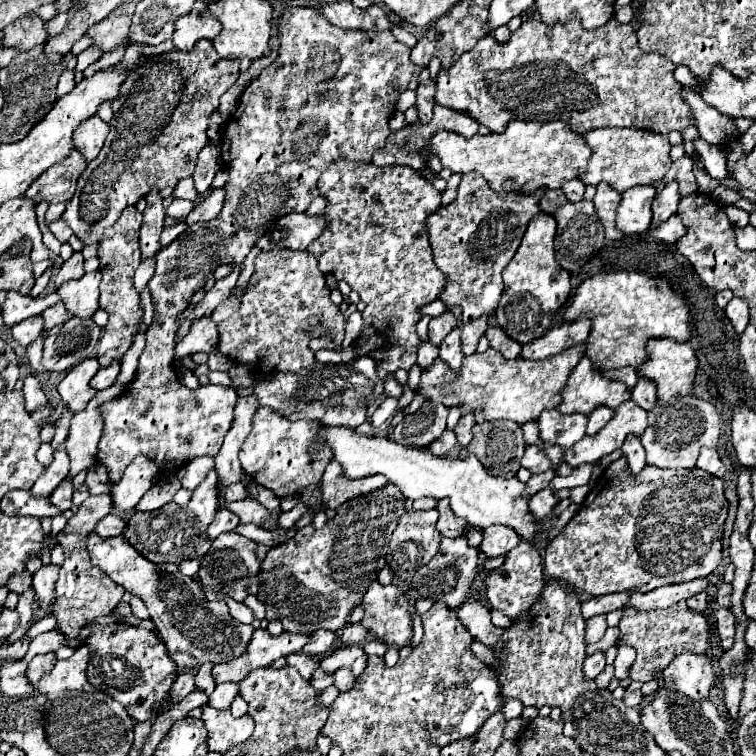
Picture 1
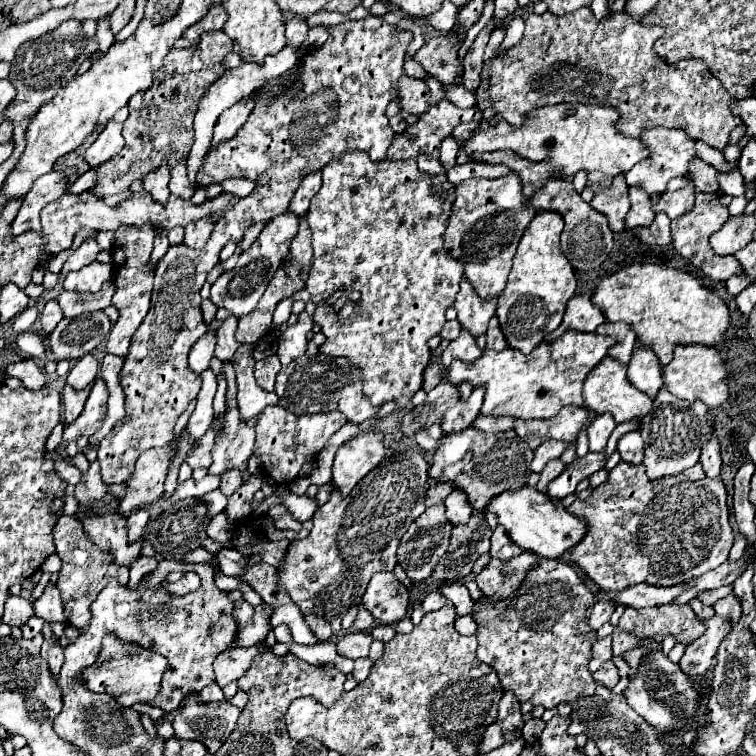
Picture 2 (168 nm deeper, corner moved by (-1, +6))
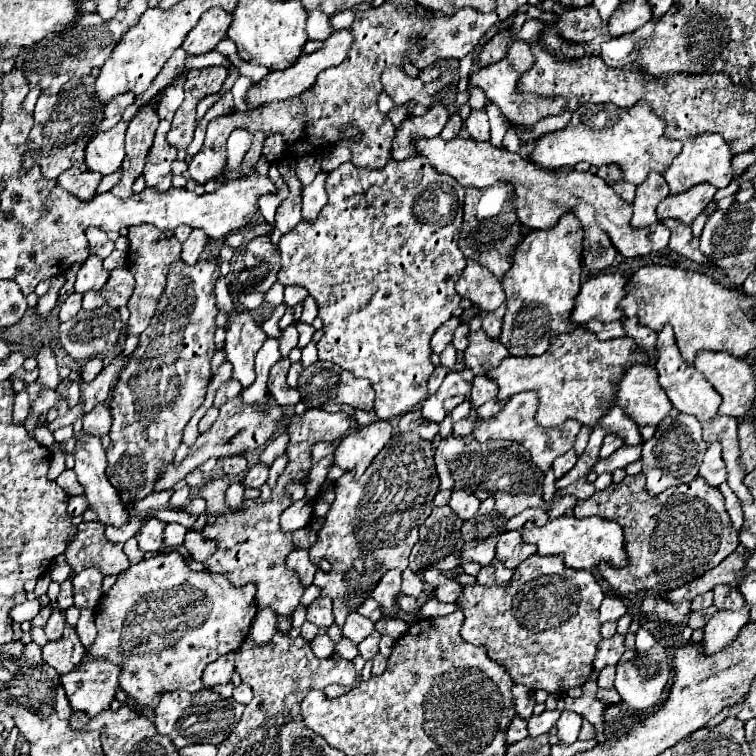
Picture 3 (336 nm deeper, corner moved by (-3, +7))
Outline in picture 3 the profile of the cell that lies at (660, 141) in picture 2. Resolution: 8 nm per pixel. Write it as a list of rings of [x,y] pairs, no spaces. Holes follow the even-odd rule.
[[[701,134],[701,136],[695,136],[693,140],[683,142],[681,154],[677,154],[673,158],[669,168],[665,168],[665,172],[661,176],[667,182],[671,194],[681,194],[701,182],[713,184],[717,188],[725,188],[731,182],[731,158],[733,158],[733,154],[731,154],[727,142],[719,134]]]

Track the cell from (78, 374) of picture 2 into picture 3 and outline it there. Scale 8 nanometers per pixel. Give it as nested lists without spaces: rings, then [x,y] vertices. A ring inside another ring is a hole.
[[[91,358],[91,360],[85,362],[85,366],[81,370],[81,378],[85,382],[91,382],[101,372],[101,368],[103,368],[103,360],[101,358]]]

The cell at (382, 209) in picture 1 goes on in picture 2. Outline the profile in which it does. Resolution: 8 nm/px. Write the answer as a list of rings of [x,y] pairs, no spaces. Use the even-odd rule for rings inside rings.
[[[343,153],[343,155],[335,157],[331,163],[325,165],[325,169],[323,169],[323,185],[321,185],[319,193],[311,199],[311,207],[309,207],[309,213],[307,213],[309,227],[311,227],[311,233],[313,233],[313,251],[315,251],[311,269],[303,271],[299,265],[291,265],[291,263],[285,265],[285,271],[291,273],[291,277],[303,279],[305,289],[309,291],[311,301],[315,303],[313,321],[321,325],[321,333],[325,335],[325,343],[319,347],[319,351],[325,353],[325,355],[331,355],[331,357],[345,357],[349,361],[349,365],[361,369],[361,375],[363,375],[363,393],[371,399],[373,405],[385,405],[389,401],[395,401],[397,409],[405,409],[411,403],[411,397],[423,385],[423,369],[427,367],[427,363],[431,359],[427,341],[433,335],[437,335],[441,331],[441,327],[445,325],[445,321],[447,321],[445,319],[445,311],[449,307],[453,307],[455,295],[459,291],[459,283],[463,279],[463,265],[455,257],[451,257],[447,253],[447,249],[443,247],[443,233],[447,229],[447,219],[451,215],[453,201],[455,201],[455,185],[449,183],[447,175],[429,175],[429,173],[423,173],[423,171],[419,171],[415,159],[405,159],[405,161],[385,159],[381,163],[375,163],[375,161],[371,161],[367,157],[367,153]],[[339,289],[359,291],[361,297],[359,297],[359,309],[355,309],[351,313],[351,323],[349,323],[349,317],[345,321],[335,323],[335,335],[337,337],[333,337],[333,313],[337,313],[337,311],[335,311],[333,305],[323,305],[323,301],[329,299]]]

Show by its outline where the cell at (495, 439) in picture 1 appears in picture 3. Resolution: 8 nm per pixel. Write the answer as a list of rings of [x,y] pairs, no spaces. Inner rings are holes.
[[[449,436],[443,438],[435,450],[435,466],[443,490],[467,490],[479,500],[493,496],[497,510],[513,518],[525,508],[541,506],[543,472],[531,462],[529,450],[513,440],[487,440],[479,442],[475,436]]]

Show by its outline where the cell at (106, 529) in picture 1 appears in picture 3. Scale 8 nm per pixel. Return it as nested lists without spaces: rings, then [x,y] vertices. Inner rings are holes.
[[[149,516],[149,518],[143,520],[141,530],[135,534],[135,538],[139,542],[139,548],[143,552],[149,552],[149,550],[153,552],[153,550],[159,550],[161,548],[161,542],[163,542],[163,526],[165,524],[161,520],[153,518],[153,516]]]

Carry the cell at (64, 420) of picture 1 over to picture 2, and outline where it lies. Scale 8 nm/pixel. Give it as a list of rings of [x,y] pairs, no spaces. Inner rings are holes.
[[[93,383],[87,385],[85,389],[77,391],[71,385],[65,385],[65,389],[63,389],[63,423],[65,425],[73,423],[81,415],[83,407],[85,407],[85,401],[89,397],[91,387],[93,387]]]

